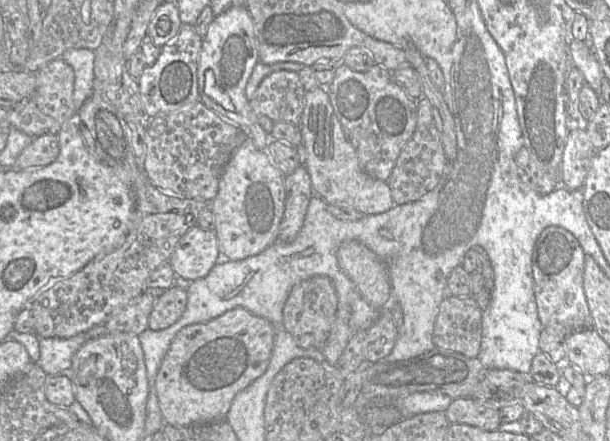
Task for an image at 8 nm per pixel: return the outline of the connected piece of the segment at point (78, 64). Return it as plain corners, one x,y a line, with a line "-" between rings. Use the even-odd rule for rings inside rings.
86,48
69,49
61,58
74,70
73,99
75,108
79,111
93,93
95,52

